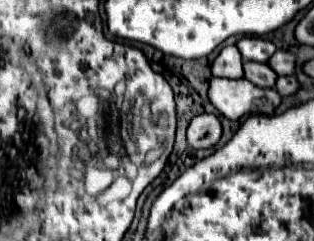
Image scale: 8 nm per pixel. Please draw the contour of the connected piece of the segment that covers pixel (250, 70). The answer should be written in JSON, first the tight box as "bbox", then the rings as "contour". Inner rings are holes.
{"bbox":[243,61,277,87],"contour":[[[245,61],[243,71],[245,71],[245,79],[249,79],[257,87],[273,87],[275,85],[277,73],[267,63]]]}

